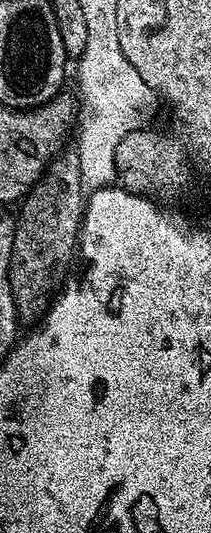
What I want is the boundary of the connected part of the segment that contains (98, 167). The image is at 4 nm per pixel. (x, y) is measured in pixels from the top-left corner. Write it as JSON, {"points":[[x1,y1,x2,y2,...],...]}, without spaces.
{"points":[[87,26,86,50,76,64,78,64,77,78,81,81,81,94,85,97,85,104,89,108,89,119,86,120,85,127,81,130,81,139,75,143,82,173,81,182,86,191,104,190,112,187,117,178,115,148,119,148,123,136,127,136,142,125,141,118,147,117,152,112,153,105,159,102,159,95,145,83,143,76,139,76,139,72,135,72,135,68,131,68,131,60,127,60,123,48,119,48,119,28,117,26,113,32,91,30,91,26]]}

